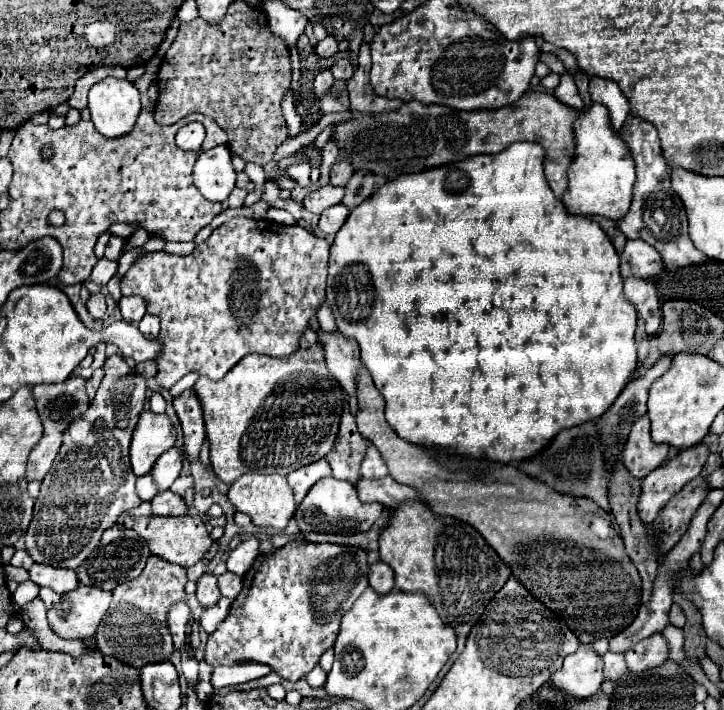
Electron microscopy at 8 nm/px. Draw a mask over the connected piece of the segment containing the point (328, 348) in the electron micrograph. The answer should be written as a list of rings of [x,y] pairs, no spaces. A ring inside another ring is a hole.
[[[318,331],[318,341],[324,347],[324,359],[328,365],[328,371],[332,371],[332,375],[340,381],[342,389],[348,395],[356,393],[356,371],[362,367],[362,359],[360,359],[360,351],[358,351],[358,343],[344,337],[342,333],[326,333],[326,331]]]

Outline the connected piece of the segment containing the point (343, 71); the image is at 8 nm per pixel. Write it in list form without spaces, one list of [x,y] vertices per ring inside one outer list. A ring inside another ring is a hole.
[[[342,59],[338,65],[332,67],[332,73],[334,73],[334,79],[344,79],[348,81],[354,73],[354,65],[350,63],[350,59]]]

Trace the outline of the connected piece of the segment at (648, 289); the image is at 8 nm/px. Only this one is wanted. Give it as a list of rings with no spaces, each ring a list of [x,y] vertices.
[[[632,277],[624,281],[624,293],[646,321],[646,333],[656,335],[662,323],[661,301],[658,299],[657,288],[644,279]]]

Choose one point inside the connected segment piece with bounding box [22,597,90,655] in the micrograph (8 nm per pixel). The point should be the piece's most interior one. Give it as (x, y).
(34, 614)

